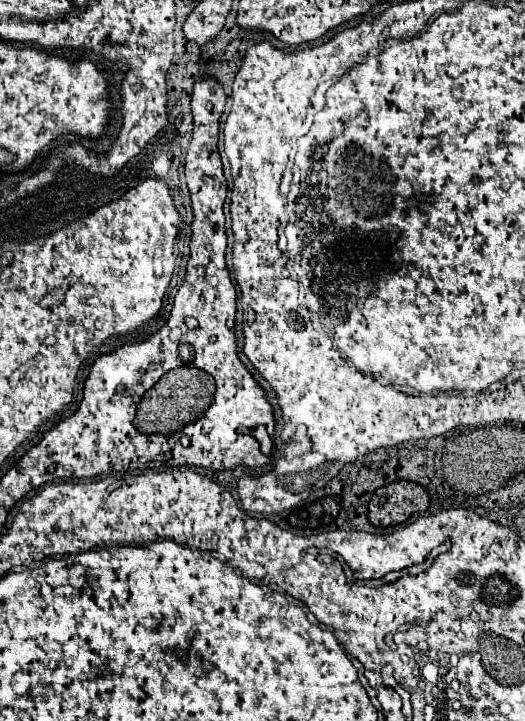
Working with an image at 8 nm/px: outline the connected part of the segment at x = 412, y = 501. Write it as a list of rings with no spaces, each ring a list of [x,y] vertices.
[[[394,481],[374,491],[368,505],[372,525],[390,527],[404,523],[414,513],[424,513],[430,507],[428,489],[414,481]]]

